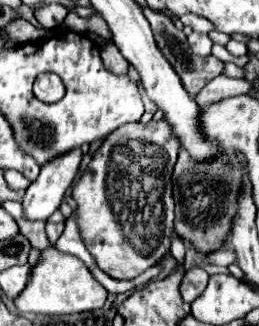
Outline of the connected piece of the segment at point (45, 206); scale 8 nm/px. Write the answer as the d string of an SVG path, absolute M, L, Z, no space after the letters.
M72 149L62 157L46 163L38 179L26 189L22 199L24 215L30 221L46 221L62 203L66 189L72 185L82 159L80 149Z

